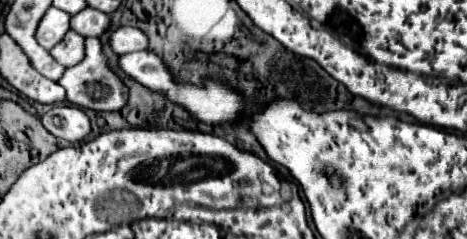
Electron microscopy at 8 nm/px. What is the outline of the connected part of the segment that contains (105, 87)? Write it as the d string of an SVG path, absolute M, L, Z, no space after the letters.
M86 38L84 60L72 68L66 68L66 72L64 72L62 80L58 80L58 84L62 84L66 88L68 102L72 102L80 108L90 108L90 110L100 110L100 112L118 112L128 104L128 88L122 84L122 80L110 68L108 58L104 56L104 50L102 50L102 42L98 38Z

